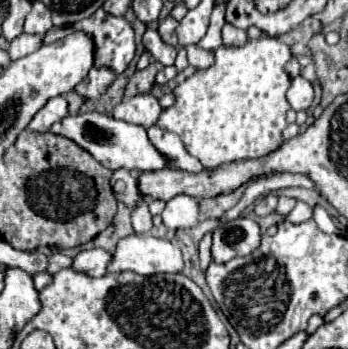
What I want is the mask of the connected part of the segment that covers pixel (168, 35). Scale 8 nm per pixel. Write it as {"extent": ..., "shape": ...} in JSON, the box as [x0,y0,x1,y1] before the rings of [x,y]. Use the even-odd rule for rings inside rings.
{"extent":[158,17,178,45],"shape":[[[166,17],[164,21],[160,21],[158,33],[160,33],[160,37],[162,37],[164,43],[168,43],[168,45],[178,45],[178,39],[176,39],[176,25],[178,25],[178,21],[172,19],[172,17]]]}

